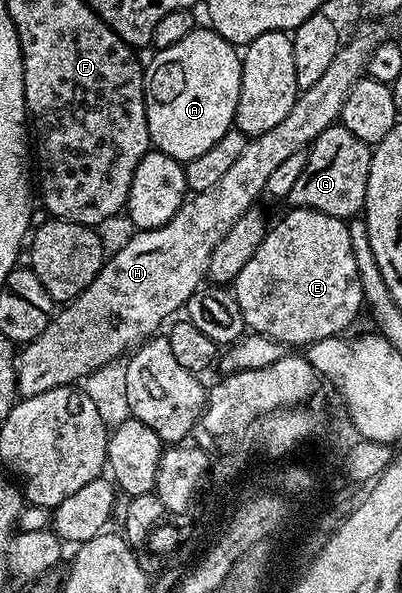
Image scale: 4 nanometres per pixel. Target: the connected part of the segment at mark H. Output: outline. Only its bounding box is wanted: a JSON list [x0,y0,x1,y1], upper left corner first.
[16,21,386,397]

